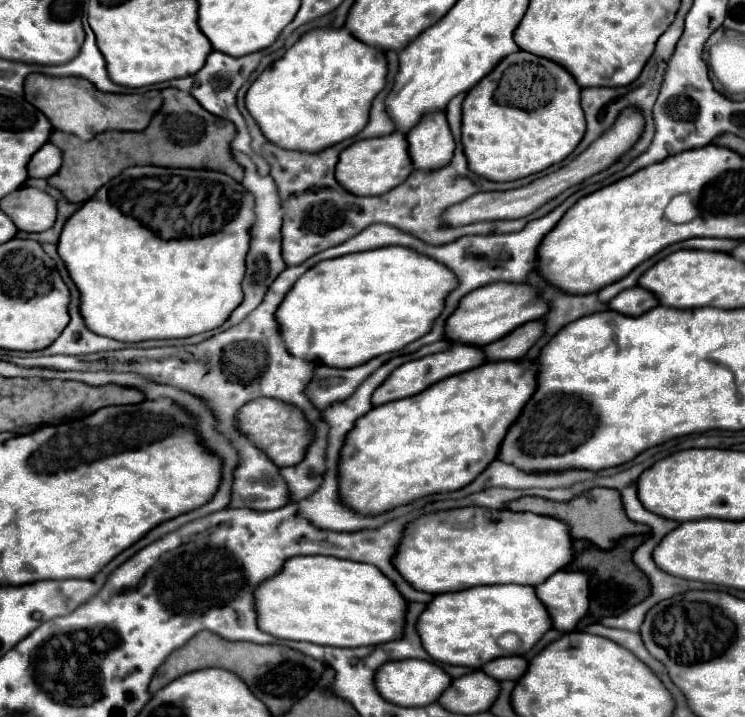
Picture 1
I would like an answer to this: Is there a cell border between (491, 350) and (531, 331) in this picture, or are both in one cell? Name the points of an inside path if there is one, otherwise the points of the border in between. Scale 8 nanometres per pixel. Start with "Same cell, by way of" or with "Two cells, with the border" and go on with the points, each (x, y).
Same cell, by way of (512, 348)

